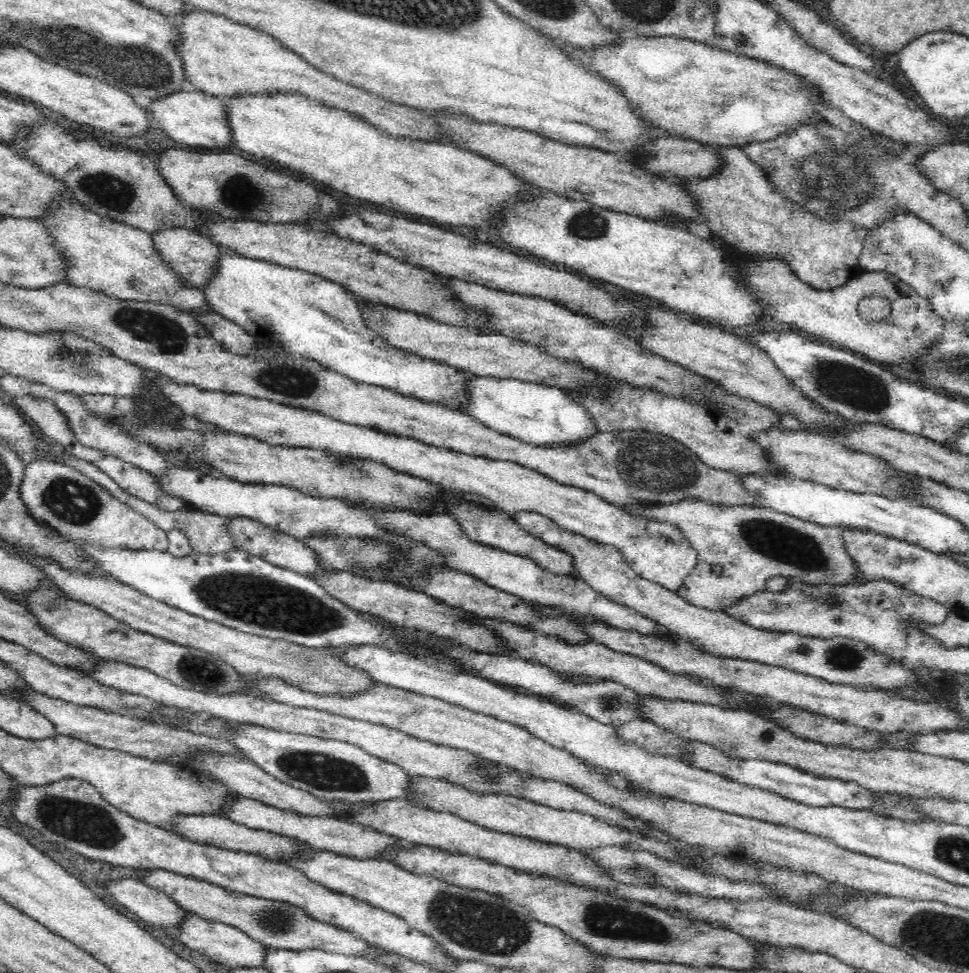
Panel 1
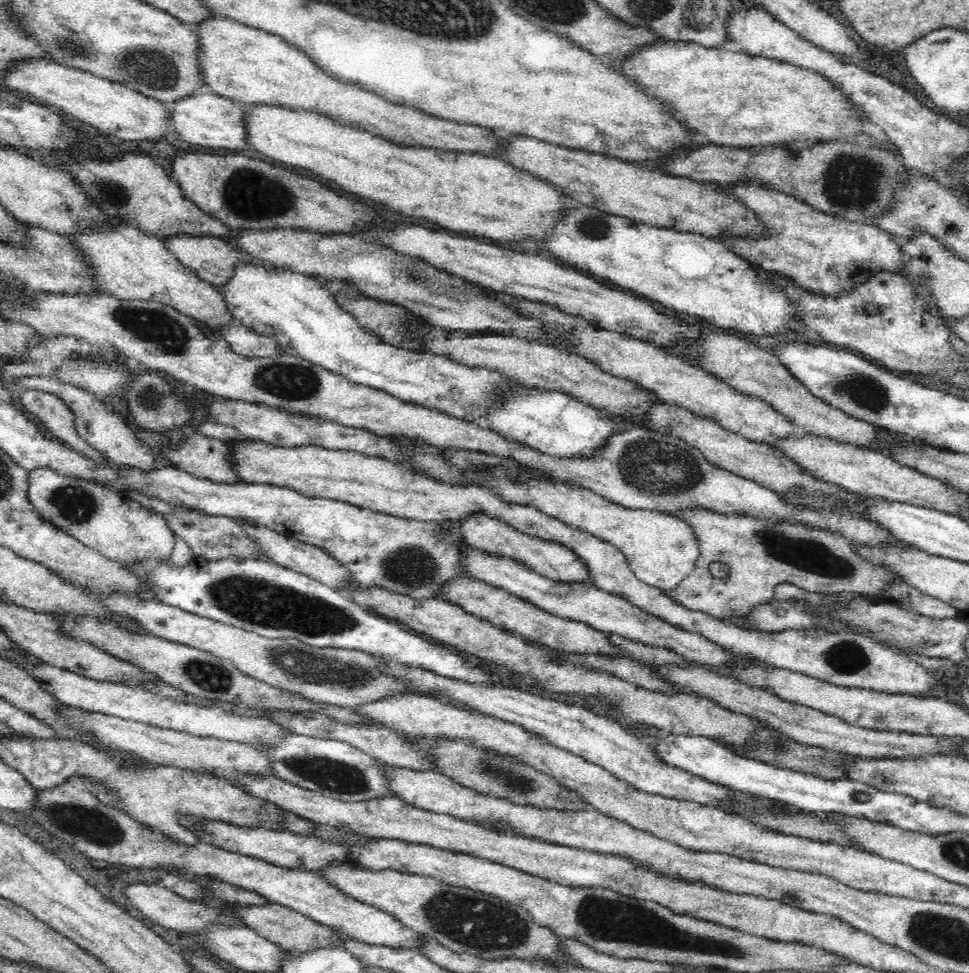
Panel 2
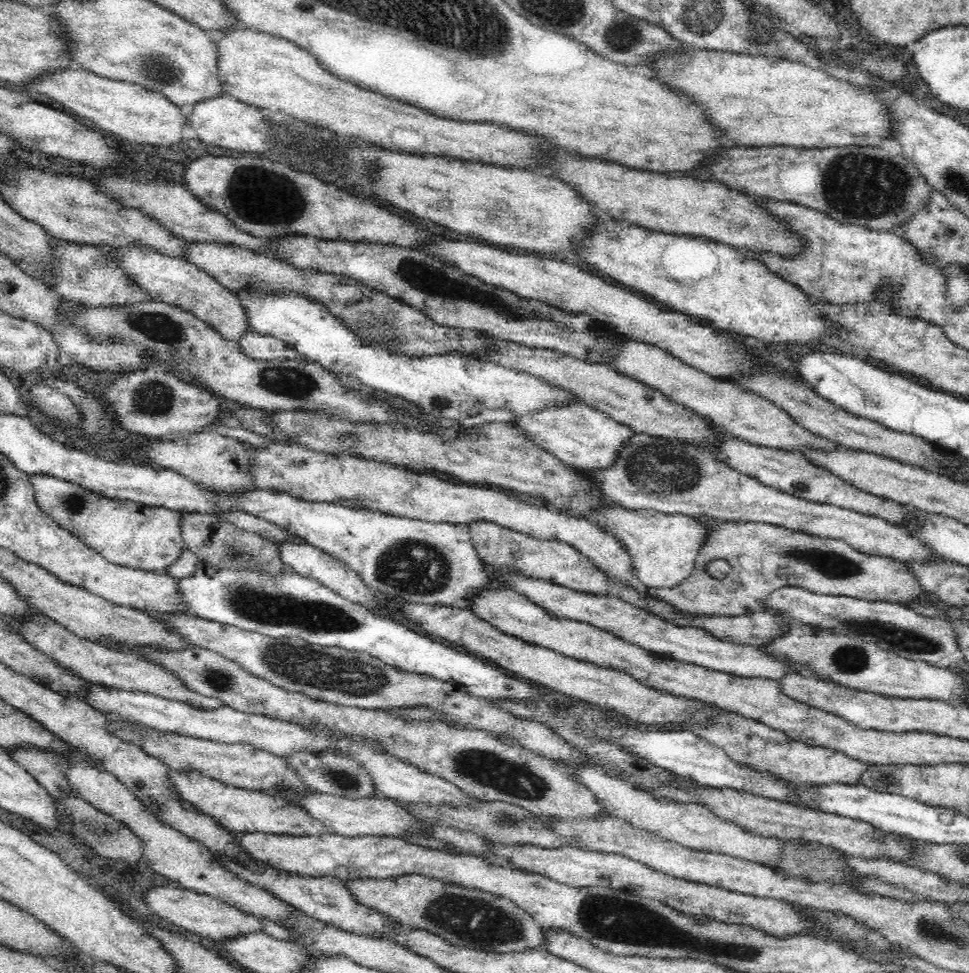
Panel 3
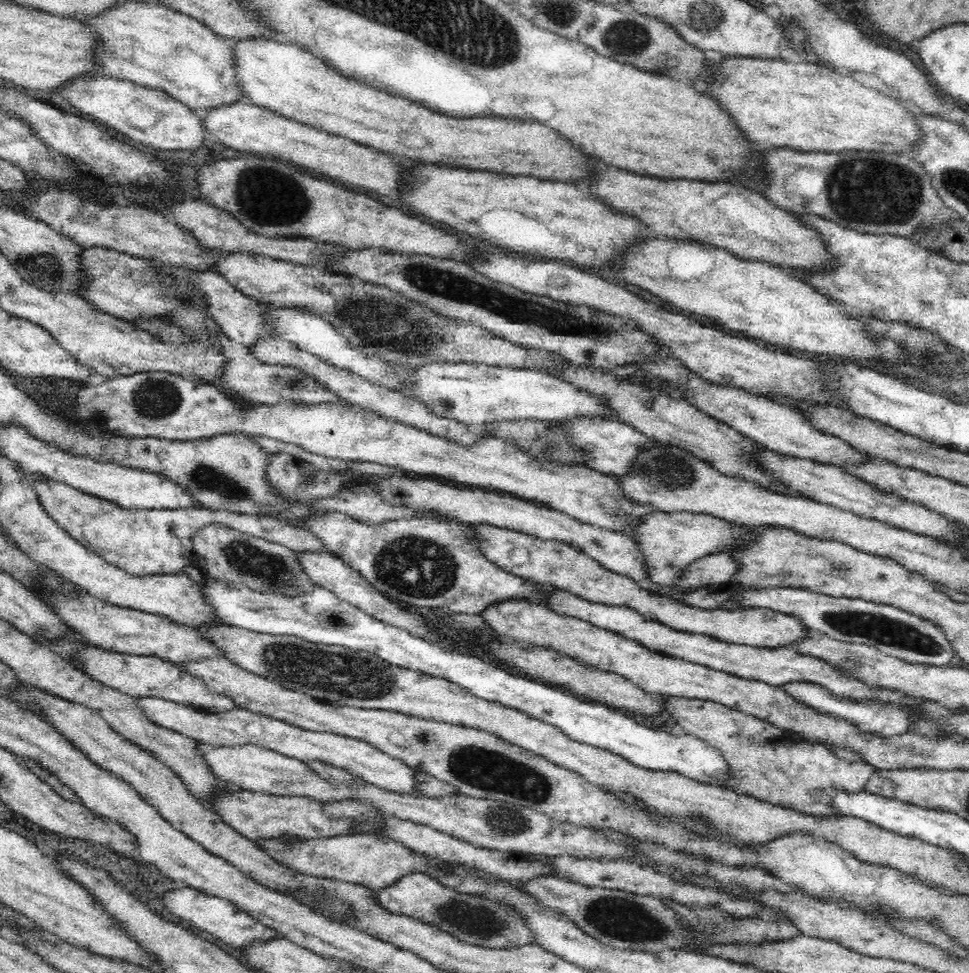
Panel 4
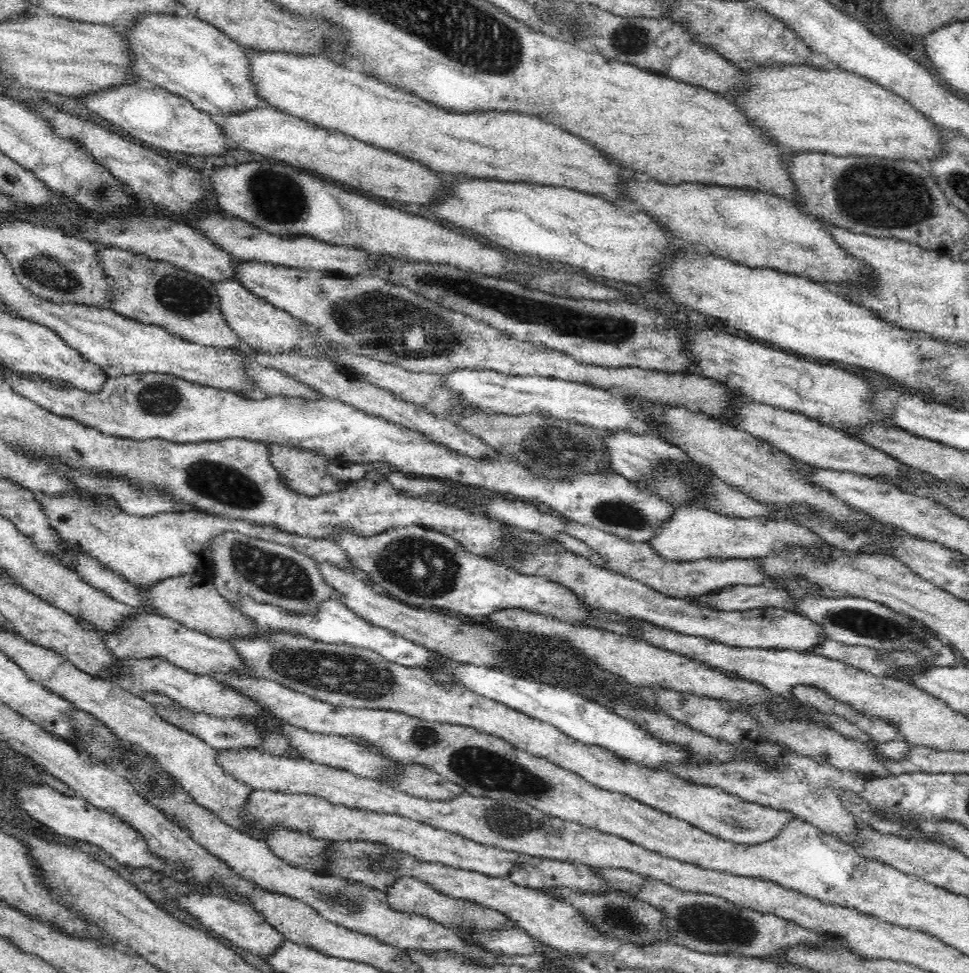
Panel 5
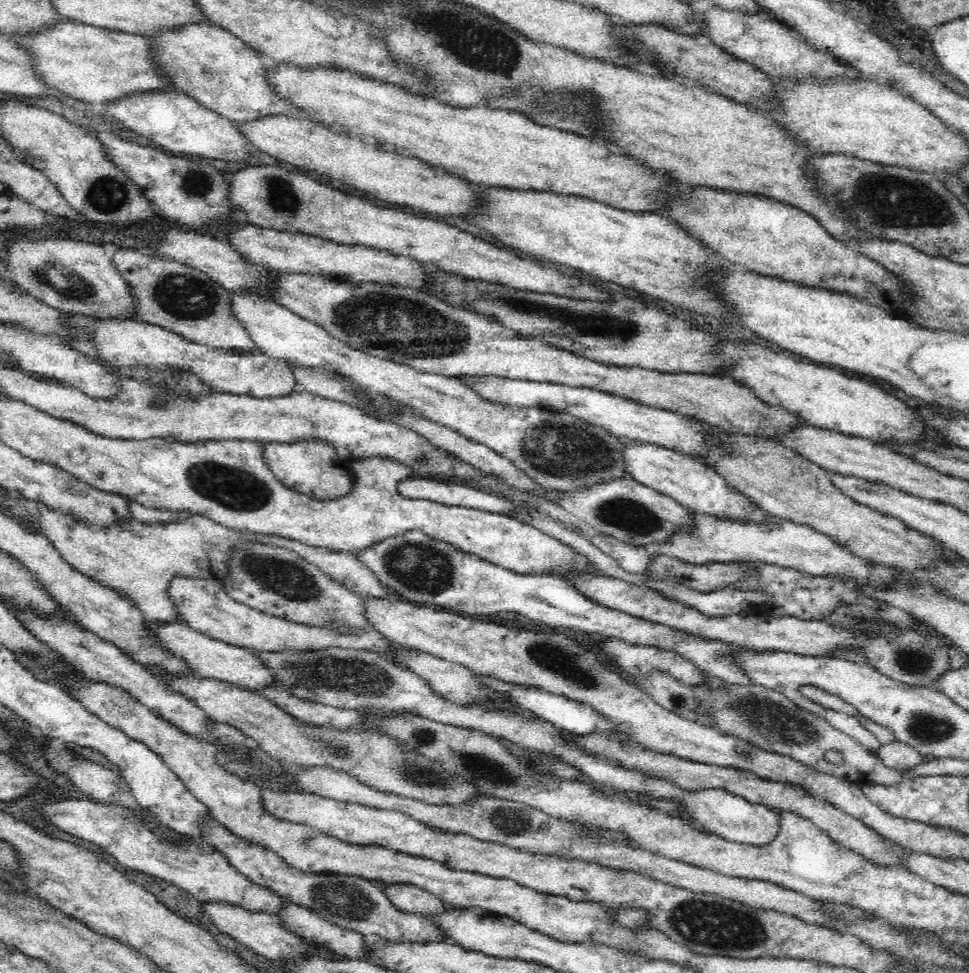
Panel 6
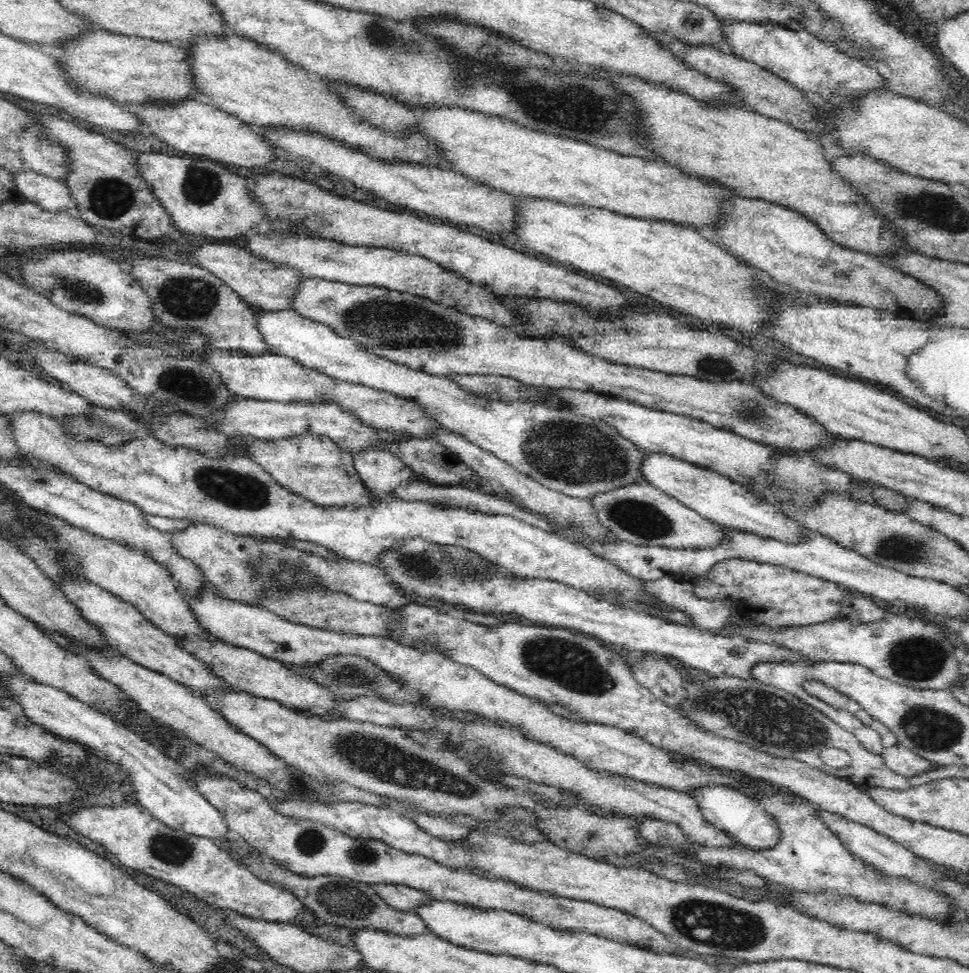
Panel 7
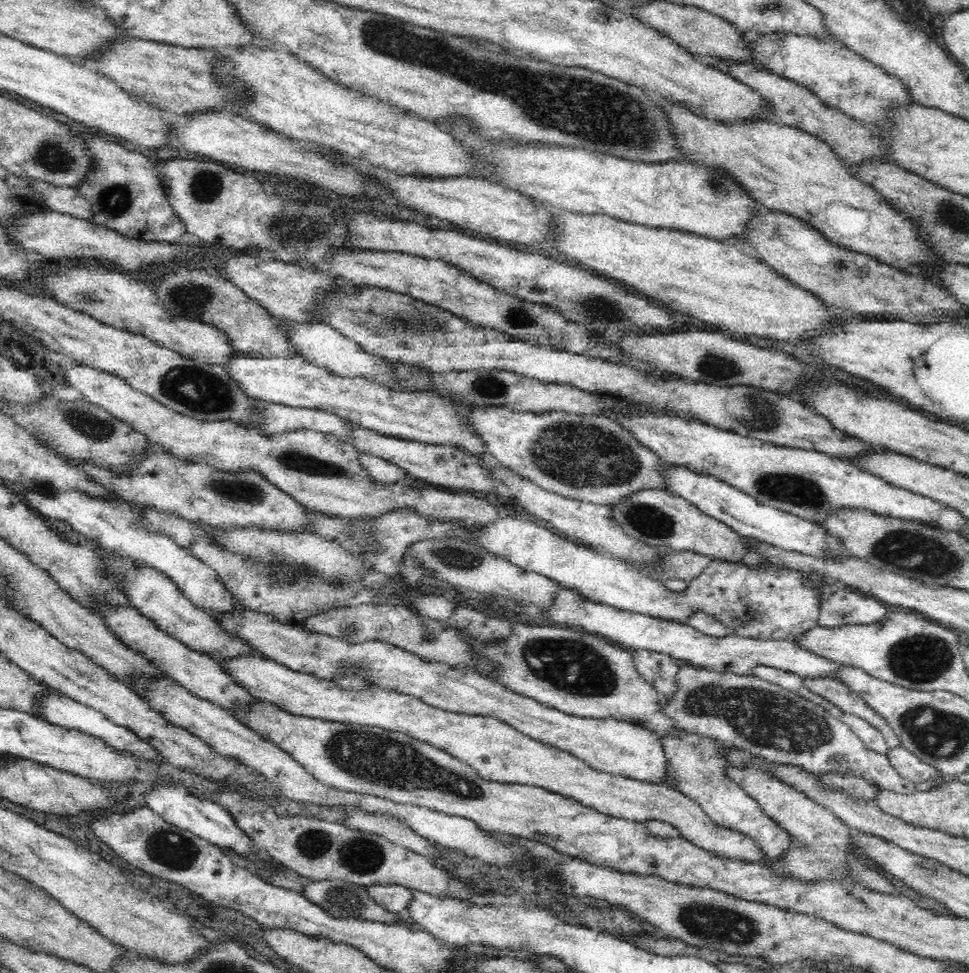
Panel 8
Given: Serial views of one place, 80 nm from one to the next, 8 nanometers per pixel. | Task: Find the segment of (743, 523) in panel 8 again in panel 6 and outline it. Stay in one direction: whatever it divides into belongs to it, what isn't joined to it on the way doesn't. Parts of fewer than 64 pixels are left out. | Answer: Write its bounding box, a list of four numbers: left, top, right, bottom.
[624,441,776,526]

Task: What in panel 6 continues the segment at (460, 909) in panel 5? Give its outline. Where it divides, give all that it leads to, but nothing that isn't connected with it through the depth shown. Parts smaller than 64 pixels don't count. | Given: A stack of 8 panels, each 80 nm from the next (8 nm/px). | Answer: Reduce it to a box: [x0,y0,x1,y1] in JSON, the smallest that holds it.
[387,883,448,916]

